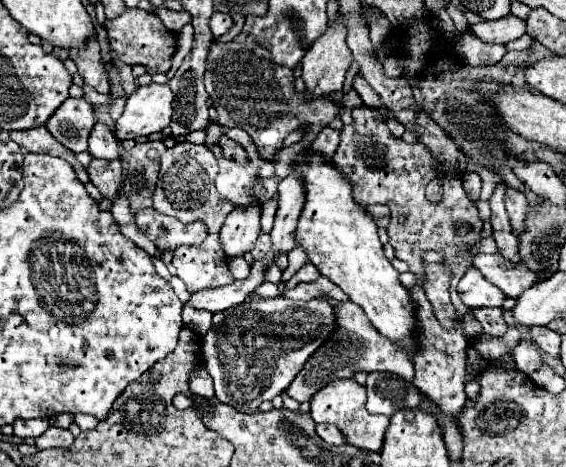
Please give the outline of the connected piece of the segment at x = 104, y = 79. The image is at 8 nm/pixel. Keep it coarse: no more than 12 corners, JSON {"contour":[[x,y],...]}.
{"contour":[[96,38],[70,50],[78,74],[100,94],[110,94],[110,76]]}

